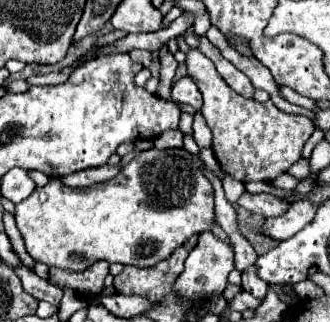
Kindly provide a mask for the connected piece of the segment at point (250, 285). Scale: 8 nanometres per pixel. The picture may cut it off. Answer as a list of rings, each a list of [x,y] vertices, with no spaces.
[[[249,267],[249,269],[243,271],[241,283],[243,283],[243,289],[249,291],[251,295],[255,295],[257,299],[263,299],[265,293],[267,293],[267,283],[261,281],[261,279],[255,275],[255,267]]]

